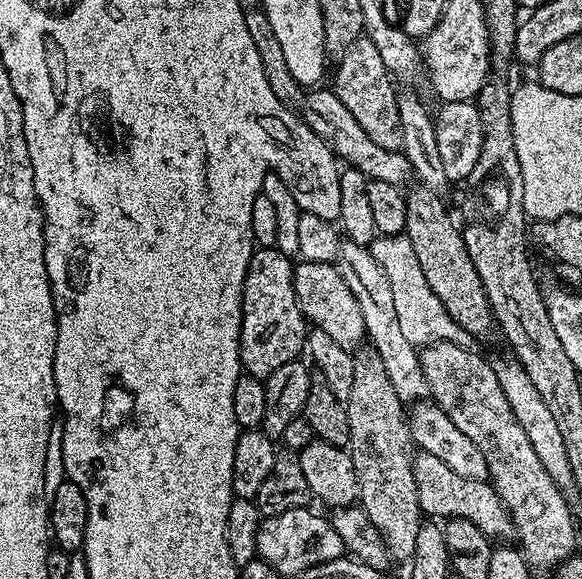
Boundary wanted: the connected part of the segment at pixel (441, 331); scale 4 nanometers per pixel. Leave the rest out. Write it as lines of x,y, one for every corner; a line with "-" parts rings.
386,235
374,239
374,242
368,243
368,248
371,256
379,260
379,268
387,272
387,280
391,280
391,293
395,296
395,313
399,315
399,328
405,339
411,340
411,344
418,348
430,346
432,342
454,342
460,346
472,347
475,342
473,335
459,328
459,324
449,315
447,308
443,308
439,296
435,296
435,292
431,290
431,284
427,284
427,276
423,276
423,268
419,268
419,256
415,256
415,248
411,248
409,238
402,237
396,240
394,235

